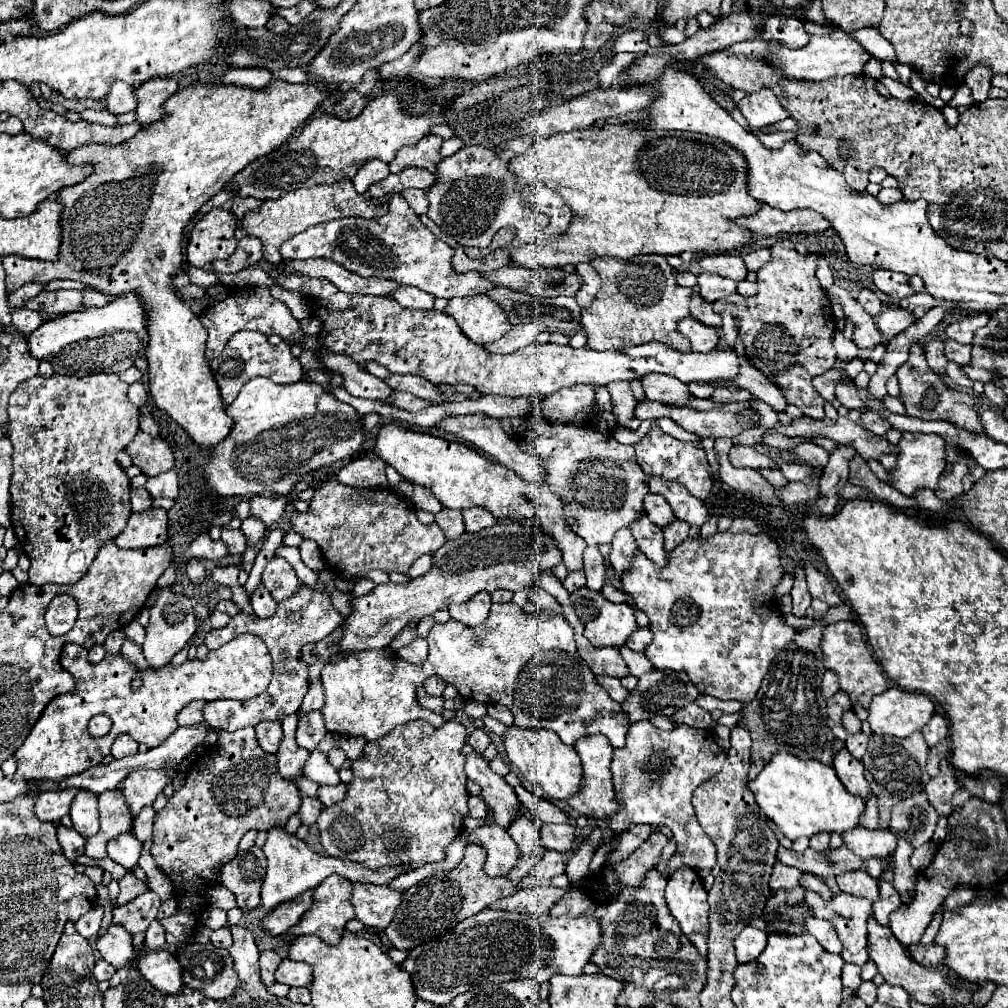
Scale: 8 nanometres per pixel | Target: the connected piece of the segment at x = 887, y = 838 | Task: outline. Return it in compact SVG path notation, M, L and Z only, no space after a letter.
M856 826L854 830L846 832L844 844L852 848L854 854L860 858L890 858L896 850L896 836L890 830L868 830L862 826Z

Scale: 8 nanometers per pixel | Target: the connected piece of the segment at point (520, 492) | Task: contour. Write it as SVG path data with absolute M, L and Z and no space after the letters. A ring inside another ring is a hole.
M388 422L380 428L374 444L374 454L412 484L428 488L446 508L466 510L472 506L488 508L496 518L534 518L536 506L528 498L532 490L506 466L488 460L474 448L450 442L434 434L408 430L396 422Z

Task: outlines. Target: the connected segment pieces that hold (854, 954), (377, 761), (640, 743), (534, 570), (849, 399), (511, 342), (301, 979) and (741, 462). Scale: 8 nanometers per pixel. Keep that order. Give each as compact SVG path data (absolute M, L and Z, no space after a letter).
M806 890L804 900L814 910L816 918L826 918L836 926L844 944L844 950L840 952L842 958L850 964L862 966L868 960L866 922L872 916L872 902L844 892L836 894L830 902L824 902L812 890Z
M414 720L396 726L382 742L366 744L364 758L352 762L354 780L348 784L346 798L324 808L316 820L326 854L340 860L348 858L362 866L405 864L412 870L428 862L442 862L446 858L446 848L458 838L460 828L464 830L464 818L468 818L466 772L464 756L460 754L464 742L466 728L456 720L448 720L442 728L432 728L424 720Z
M648 720L634 722L626 734L626 746L614 750L610 764L616 798L620 802L620 814L612 818L610 828L618 834L630 824L666 826L678 844L676 854L668 862L670 872L688 866L700 878L706 878L716 866L716 846L696 820L690 800L704 780L722 770L724 760L726 752L710 740L708 730L686 724L674 730L660 730Z
M492 526L476 534L462 534L456 542L446 542L440 550L434 552L432 570L424 576L410 580L404 586L398 584L378 584L366 596L352 598L352 612L342 620L342 638L338 642L338 652L360 652L372 648L384 648L392 638L410 622L420 620L426 614L434 614L438 608L448 608L450 604L462 604L474 594L486 590L494 592L498 588L508 588L512 592L526 586L534 586L536 574L552 570L562 562L556 544L546 534L540 534L534 526Z
M838 384L836 386L836 398L840 400L842 406L846 406L848 410L862 410L864 402L858 398L856 388L850 384Z
M528 322L528 324L518 324L514 326L508 334L504 334L500 340L484 346L488 352L494 352L494 354L512 354L514 350L518 348L524 348L532 342L536 342L536 338L546 332L546 324L542 322Z
M284 958L276 970L276 982L288 986L310 986L312 980L314 980L312 968L304 962L296 962L290 958Z
M734 446L730 450L730 460L734 466L742 466L742 468L756 468L756 470L764 470L764 468L780 468L780 464L776 460L772 460L766 454L760 454L758 450L750 448L750 446Z

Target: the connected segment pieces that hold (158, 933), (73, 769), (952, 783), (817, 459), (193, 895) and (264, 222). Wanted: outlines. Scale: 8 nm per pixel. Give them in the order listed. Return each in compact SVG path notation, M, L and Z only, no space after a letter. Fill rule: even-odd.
M154 920L152 926L146 930L146 948L148 950L160 950L166 946L166 930L160 924L160 920Z
M254 634L236 636L222 648L208 652L204 660L188 658L180 666L168 664L164 668L136 668L120 652L106 652L102 662L92 664L88 660L88 650L78 644L64 646L60 664L76 678L78 690L56 696L44 708L28 738L14 754L18 760L14 778L60 780L64 776L80 774L92 766L98 766L102 758L110 754L110 746L118 734L130 734L136 742L156 748L178 730L178 714L188 702L200 698L254 698L268 688L272 678L272 660L268 648L264 640ZM136 674L142 676L142 686L132 690L130 682ZM96 714L110 716L112 730L104 736L92 738L88 732L88 722Z
M944 760L940 764L940 774L934 776L934 778L930 778L930 782L926 784L924 790L926 790L928 800L934 806L934 810L940 816L948 816L950 814L952 794L958 790L958 782L956 782L954 770L952 770L952 766L950 766L948 760Z
M802 442L796 448L792 448L790 452L794 456L798 456L800 460L804 460L806 464L810 464L810 466L826 466L828 456L830 456L824 448L816 446L814 442Z
M254 728L220 732L216 746L198 754L186 772L184 786L154 816L154 846L150 852L156 866L174 884L178 902L200 900L202 914L206 890L220 882L220 870L236 856L242 836L252 828L284 826L298 812L300 800L300 790L278 774L276 754L262 750Z
M342 180L336 184L320 184L314 188L300 188L294 192L286 192L278 200L264 200L262 206L258 208L258 212L252 210L244 216L240 228L248 236L262 240L264 260L268 260L270 264L278 264L278 262L282 262L280 246L310 226L316 226L316 224L328 222L328 220L336 220L336 218L348 218L348 216L378 218L378 216L384 216L386 212L388 212L386 202L374 204L368 198L364 198L362 194L358 194L350 180Z

